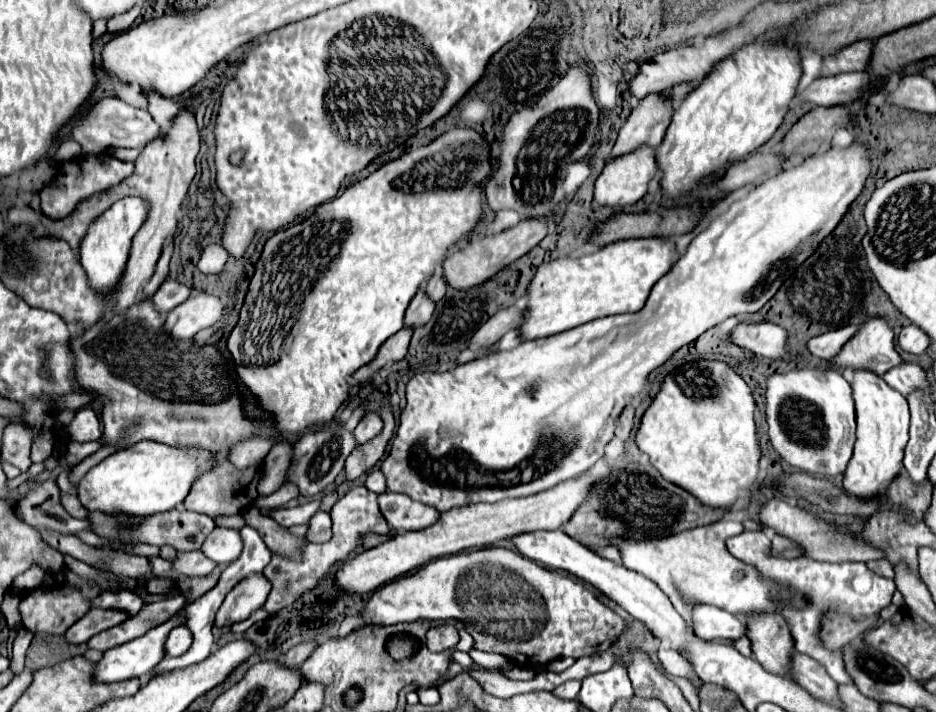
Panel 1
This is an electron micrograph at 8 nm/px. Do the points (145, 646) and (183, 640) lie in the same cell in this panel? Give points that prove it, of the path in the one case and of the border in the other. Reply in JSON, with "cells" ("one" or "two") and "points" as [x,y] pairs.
{"cells":"two","points":[[166,658],[165,642],[167,641],[169,634],[175,628],[178,628],[182,625],[186,625]]}

